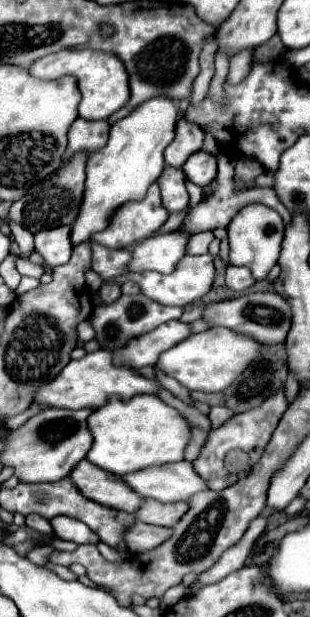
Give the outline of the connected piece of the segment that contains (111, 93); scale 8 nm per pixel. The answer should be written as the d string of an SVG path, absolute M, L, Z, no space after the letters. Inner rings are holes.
M60 50L56 54L48 54L28 68L28 72L40 80L58 80L62 76L74 76L78 80L78 88L82 92L82 100L78 106L78 114L84 120L108 120L110 114L120 110L128 98L130 98L130 88L128 88L128 72L120 64L112 52L96 52L96 50Z

